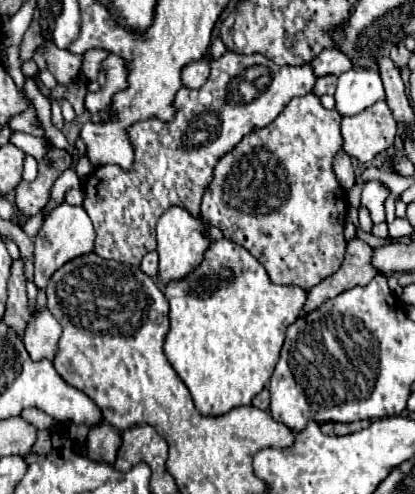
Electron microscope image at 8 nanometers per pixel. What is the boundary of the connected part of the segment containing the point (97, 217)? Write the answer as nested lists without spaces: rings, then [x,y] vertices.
[[[230,50],[222,58],[212,60],[210,78],[202,88],[198,90],[180,88],[176,92],[172,100],[174,118],[170,122],[160,118],[148,118],[128,126],[126,134],[134,150],[134,166],[130,170],[122,170],[116,164],[106,164],[106,166],[98,166],[84,180],[84,210],[88,212],[96,230],[94,252],[100,258],[140,266],[142,256],[156,250],[156,220],[170,206],[184,206],[192,214],[200,214],[200,200],[204,190],[212,182],[212,170],[216,162],[254,128],[268,126],[292,98],[310,94],[314,84],[316,84],[316,76],[310,64],[296,68],[278,66],[262,54],[246,56]]]

